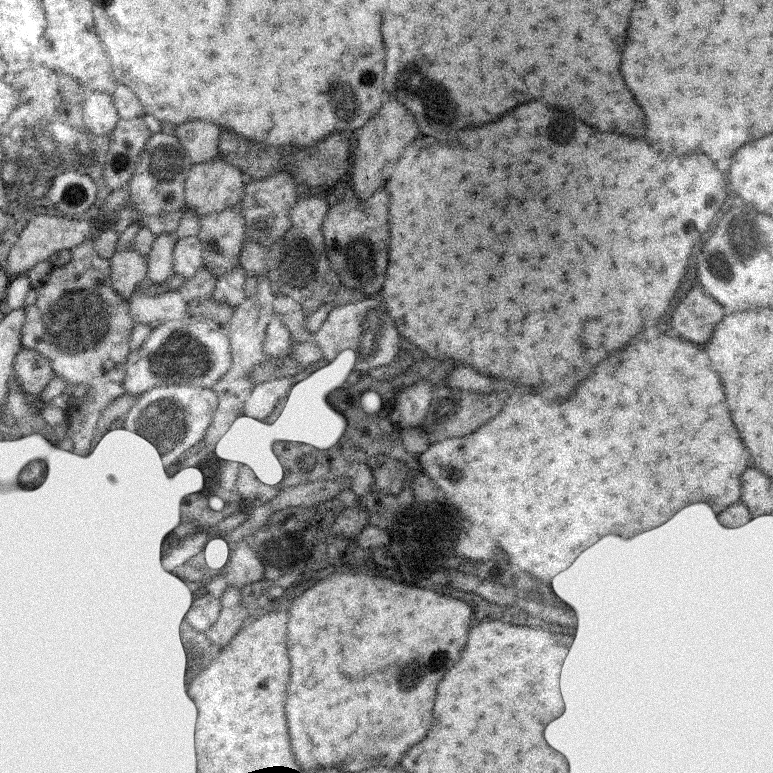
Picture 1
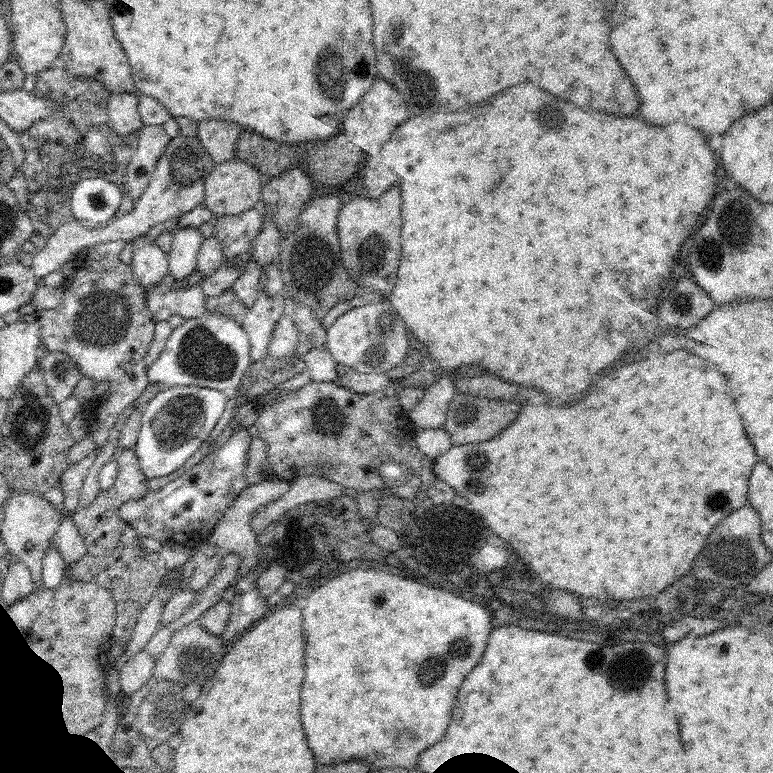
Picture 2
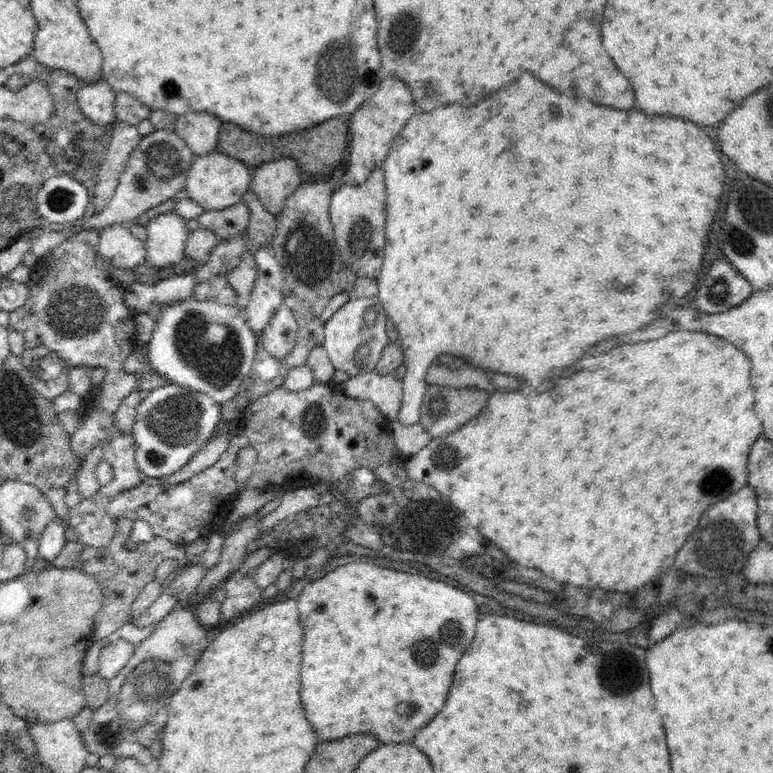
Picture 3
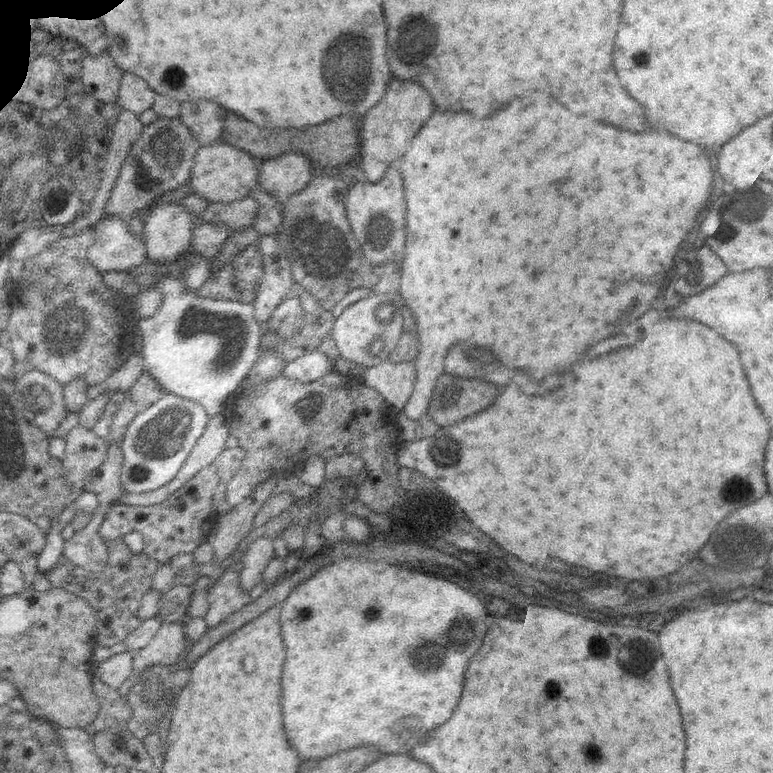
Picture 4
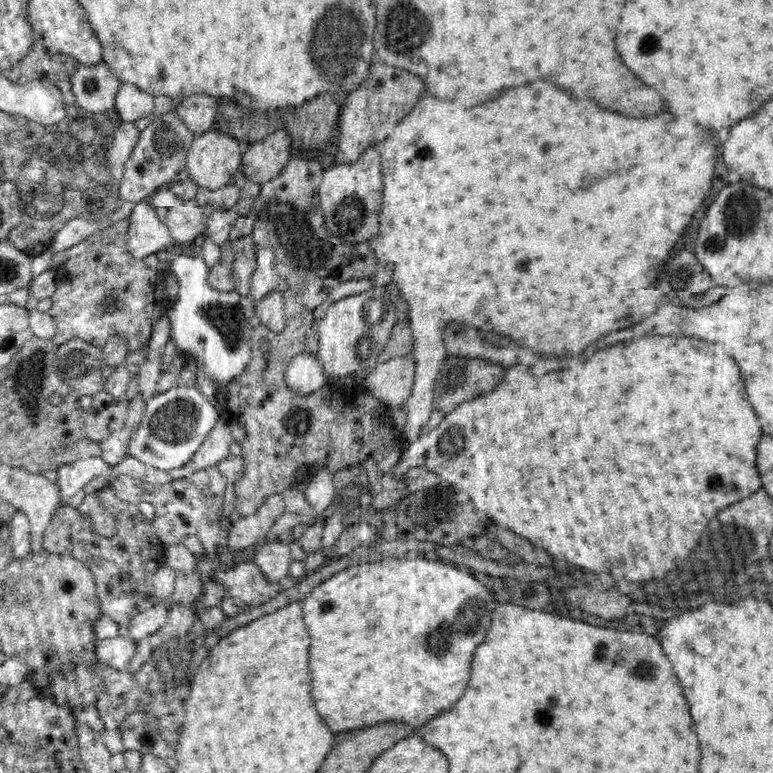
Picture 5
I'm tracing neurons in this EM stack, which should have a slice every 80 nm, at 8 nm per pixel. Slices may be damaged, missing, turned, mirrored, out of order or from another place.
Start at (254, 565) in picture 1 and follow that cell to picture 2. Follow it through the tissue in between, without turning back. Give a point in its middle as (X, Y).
(234, 533)

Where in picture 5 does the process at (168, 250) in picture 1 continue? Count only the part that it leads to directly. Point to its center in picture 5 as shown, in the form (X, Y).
(184, 219)

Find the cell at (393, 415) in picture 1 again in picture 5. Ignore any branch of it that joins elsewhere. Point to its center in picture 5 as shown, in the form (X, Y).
(532, 217)

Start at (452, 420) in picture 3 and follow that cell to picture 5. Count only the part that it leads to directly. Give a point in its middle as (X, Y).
(459, 381)

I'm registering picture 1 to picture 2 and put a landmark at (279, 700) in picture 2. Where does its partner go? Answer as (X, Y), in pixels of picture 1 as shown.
(267, 697)

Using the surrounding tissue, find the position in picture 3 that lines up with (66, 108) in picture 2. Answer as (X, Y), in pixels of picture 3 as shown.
(37, 105)

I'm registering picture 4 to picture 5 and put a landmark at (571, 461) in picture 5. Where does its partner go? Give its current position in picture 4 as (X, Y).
(566, 481)

